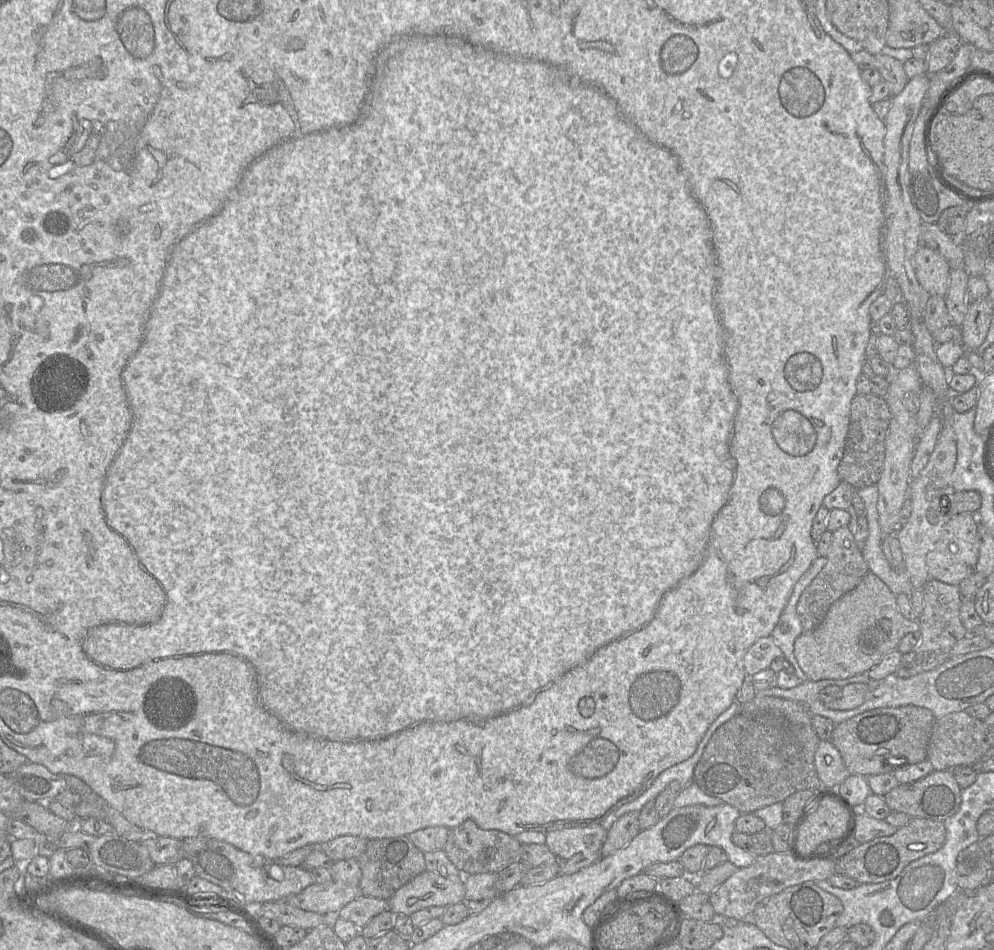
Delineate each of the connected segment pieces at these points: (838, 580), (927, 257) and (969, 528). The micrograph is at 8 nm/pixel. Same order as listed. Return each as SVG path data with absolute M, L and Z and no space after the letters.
M841 527L832 532L832 543L827 555L827 562L814 580L802 592L796 606L803 632L811 632L817 628L825 618L831 605L853 590L868 572L868 565L849 527Z
M921 244L913 258L917 280L929 296L945 297L950 280L948 261L934 249Z
M960 513L944 525L934 548L926 555L930 579L958 586L975 572L978 562L978 518L976 514Z

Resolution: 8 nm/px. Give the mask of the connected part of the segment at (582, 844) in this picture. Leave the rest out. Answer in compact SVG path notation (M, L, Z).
M608 824L563 828L545 833L545 845L560 861L582 852L599 852L608 834Z

